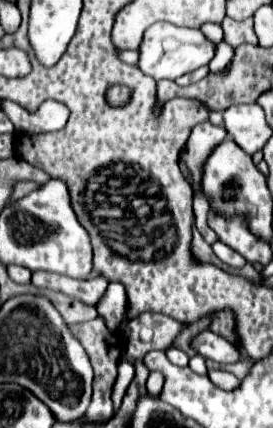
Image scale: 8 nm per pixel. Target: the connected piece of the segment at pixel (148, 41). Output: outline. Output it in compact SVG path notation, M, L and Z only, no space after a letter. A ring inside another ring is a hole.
M157 22L145 32L143 46L139 48L139 68L151 76L153 80L175 80L183 74L205 66L215 56L215 44L209 42L201 30L193 28L177 28L167 22Z

